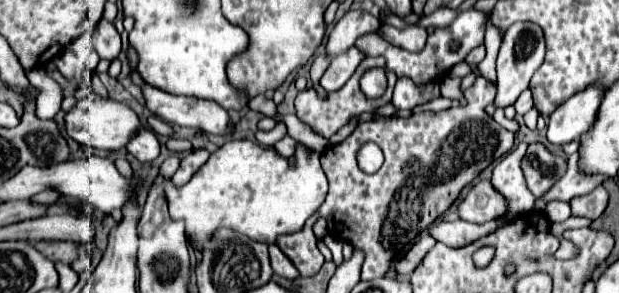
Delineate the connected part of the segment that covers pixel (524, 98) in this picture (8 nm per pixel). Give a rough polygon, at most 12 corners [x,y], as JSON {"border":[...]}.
{"border":[[525,91],[515,101],[517,115],[525,115],[533,107],[531,91]]}

